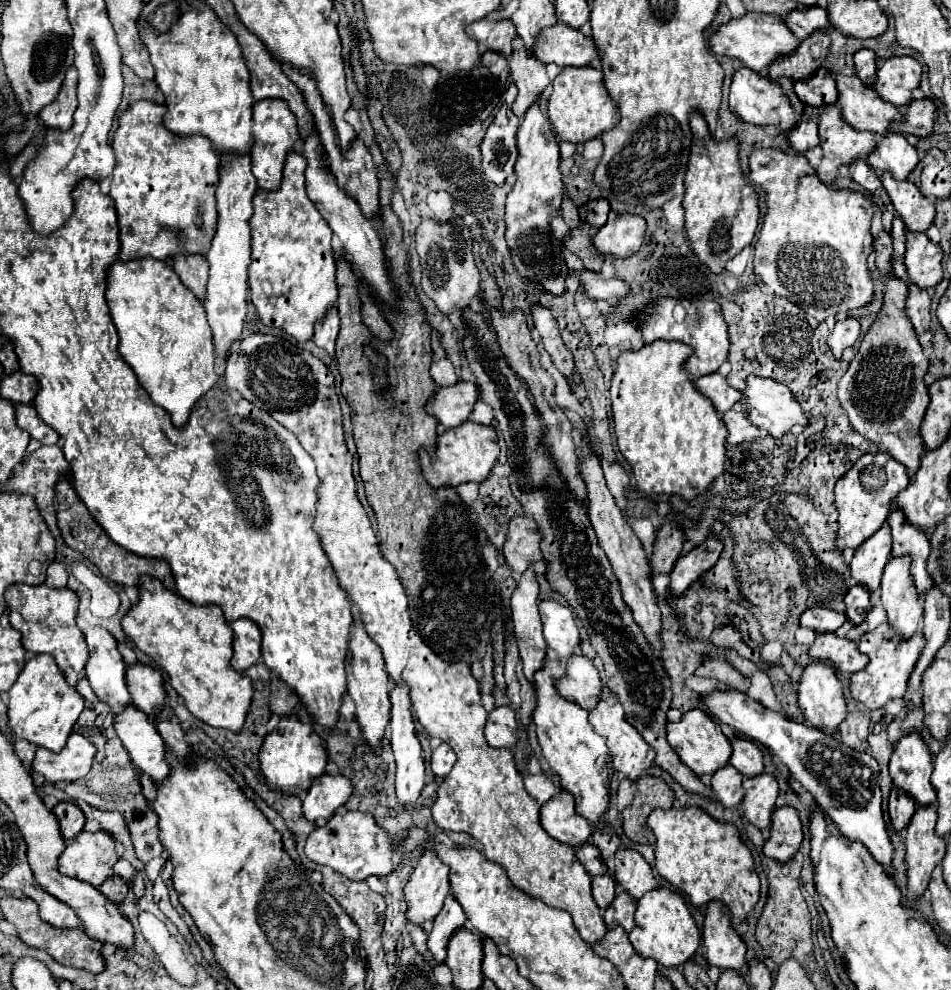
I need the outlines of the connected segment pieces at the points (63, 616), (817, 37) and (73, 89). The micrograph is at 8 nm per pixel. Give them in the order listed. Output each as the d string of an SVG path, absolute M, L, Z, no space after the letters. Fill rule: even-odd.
M11 585L5 591L5 601L11 611L9 621L21 633L21 645L29 653L49 653L57 661L59 669L63 671L67 683L71 687L77 685L79 673L87 663L87 643L83 641L83 633L75 623L77 615L77 593L71 589L51 589L47 585L31 587L31 585Z
M815 31L809 39L801 41L801 45L787 57L777 59L771 69L769 69L769 79L779 81L781 77L791 79L791 81L803 81L815 69L823 67L823 61L829 53L831 39L823 31Z
M71 67L67 69L67 77L61 85L57 99L39 113L39 119L47 127L69 129L73 125L75 109L77 109L77 69Z

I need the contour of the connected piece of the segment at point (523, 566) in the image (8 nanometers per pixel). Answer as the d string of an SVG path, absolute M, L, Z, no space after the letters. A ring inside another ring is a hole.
M515 515L509 521L509 533L503 547L503 555L513 573L521 575L535 563L547 563L543 561L543 553L539 549L541 537L543 535L539 535L539 527L533 519Z

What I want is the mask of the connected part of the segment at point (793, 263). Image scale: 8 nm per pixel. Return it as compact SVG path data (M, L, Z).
M759 149L749 157L751 183L767 191L767 215L753 253L755 275L773 295L787 297L817 321L873 301L867 257L873 251L873 203L863 193L835 191L819 181L803 155Z

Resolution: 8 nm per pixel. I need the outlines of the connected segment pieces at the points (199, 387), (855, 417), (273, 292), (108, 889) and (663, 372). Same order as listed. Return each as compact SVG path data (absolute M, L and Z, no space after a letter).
M143 257L143 261L115 261L107 269L107 303L111 309L113 323L119 333L119 353L137 373L139 383L151 399L171 413L175 425L183 427L189 413L199 397L203 397L215 383L217 375L213 371L213 341L211 329L207 325L207 315L203 303L181 283L179 275L167 261L155 261L153 257Z
M885 279L883 311L871 331L863 337L857 355L839 381L839 401L849 415L853 429L877 445L881 441L883 449L891 453L893 459L903 463L909 469L909 475L915 477L923 455L919 425L929 405L929 391L923 381L929 371L929 361L925 359L915 337L915 329L903 309L907 293L909 289L901 279Z
M291 151L283 169L283 185L277 191L259 191L253 197L255 213L251 217L251 247L253 263L249 265L249 287L251 301L269 327L277 327L293 335L299 343L305 343L313 337L315 321L323 319L327 311L337 301L337 283L335 283L335 257L331 251L331 229L321 213L315 209L313 201L305 193L305 165L307 159L301 153Z
M115 875L115 877L109 877L109 879L99 887L99 891L101 891L107 899L115 899L115 903L119 903L119 901L123 901L123 899L127 897L129 885L127 885L125 879L121 879L119 875Z
M653 341L637 351L623 351L611 379L617 445L629 461L643 493L671 493L693 499L725 471L727 427L711 399L695 389L683 363L691 347L677 341Z

